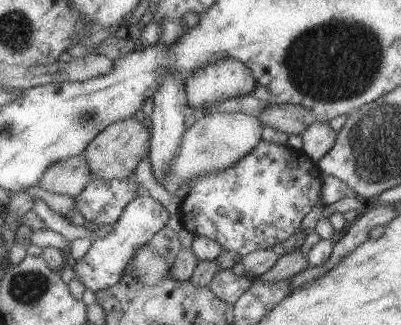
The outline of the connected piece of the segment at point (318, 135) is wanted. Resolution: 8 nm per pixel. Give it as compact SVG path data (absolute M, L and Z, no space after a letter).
M313 121L303 133L300 133L302 137L300 149L313 163L317 163L333 147L336 132L328 122Z

